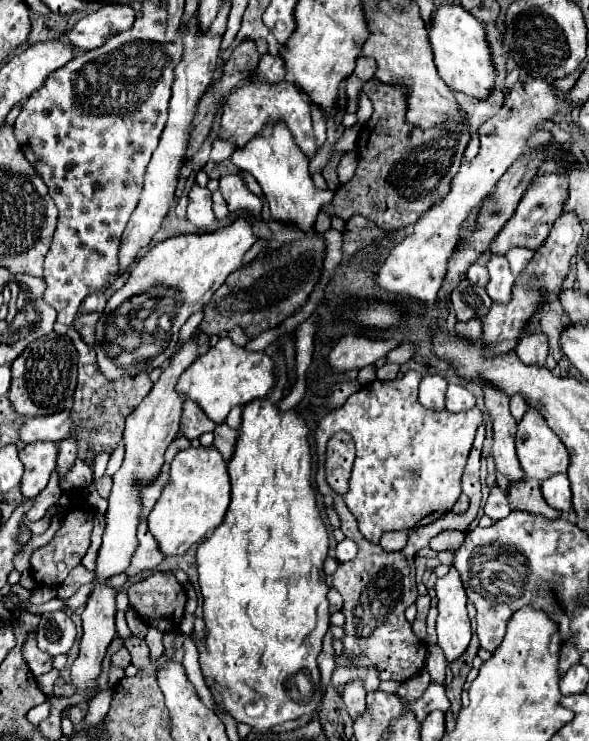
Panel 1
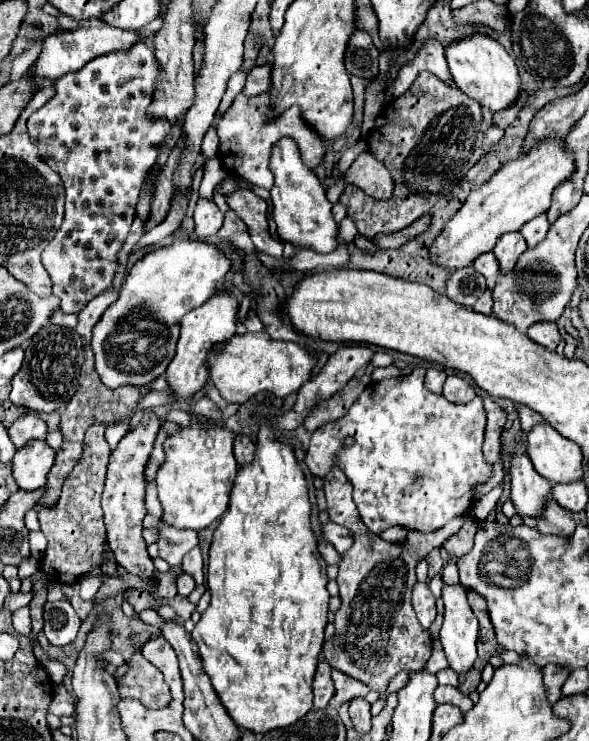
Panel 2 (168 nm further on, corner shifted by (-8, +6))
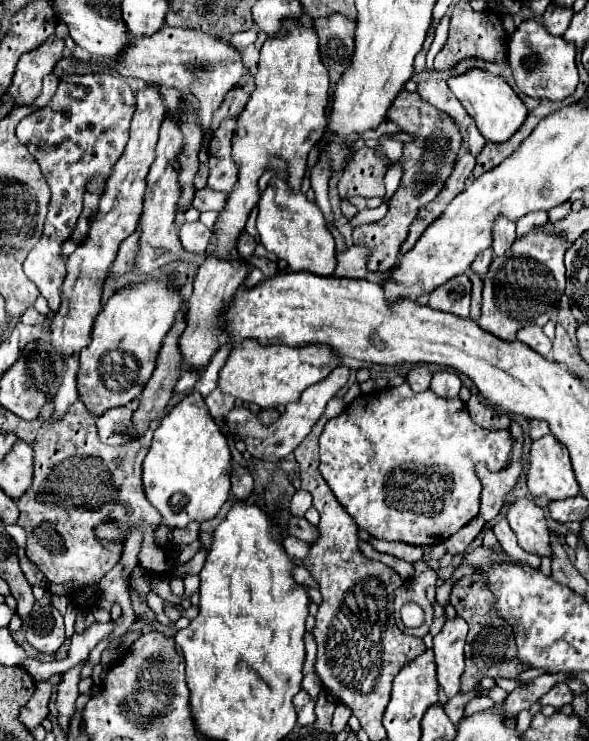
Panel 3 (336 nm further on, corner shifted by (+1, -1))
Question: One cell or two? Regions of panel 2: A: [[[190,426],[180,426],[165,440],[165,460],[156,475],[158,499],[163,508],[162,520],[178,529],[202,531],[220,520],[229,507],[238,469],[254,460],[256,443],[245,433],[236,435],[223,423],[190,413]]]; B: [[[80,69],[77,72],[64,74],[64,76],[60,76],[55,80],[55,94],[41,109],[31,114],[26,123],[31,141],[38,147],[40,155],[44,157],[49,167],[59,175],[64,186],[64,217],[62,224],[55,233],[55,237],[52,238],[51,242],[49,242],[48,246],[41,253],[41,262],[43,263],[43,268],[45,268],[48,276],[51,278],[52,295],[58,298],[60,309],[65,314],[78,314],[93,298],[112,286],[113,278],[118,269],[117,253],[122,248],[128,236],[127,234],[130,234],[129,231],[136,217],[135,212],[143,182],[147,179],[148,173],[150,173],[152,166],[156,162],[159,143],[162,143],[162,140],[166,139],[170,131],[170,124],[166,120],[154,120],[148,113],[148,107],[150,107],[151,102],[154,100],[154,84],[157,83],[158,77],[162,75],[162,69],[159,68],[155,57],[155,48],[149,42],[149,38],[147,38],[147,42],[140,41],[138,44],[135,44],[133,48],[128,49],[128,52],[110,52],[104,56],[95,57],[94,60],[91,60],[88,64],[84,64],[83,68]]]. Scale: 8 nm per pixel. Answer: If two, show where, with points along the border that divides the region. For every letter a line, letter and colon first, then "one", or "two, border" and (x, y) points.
A: two, border (236, 435), (233, 440), (233, 454), (239, 467)
B: one

